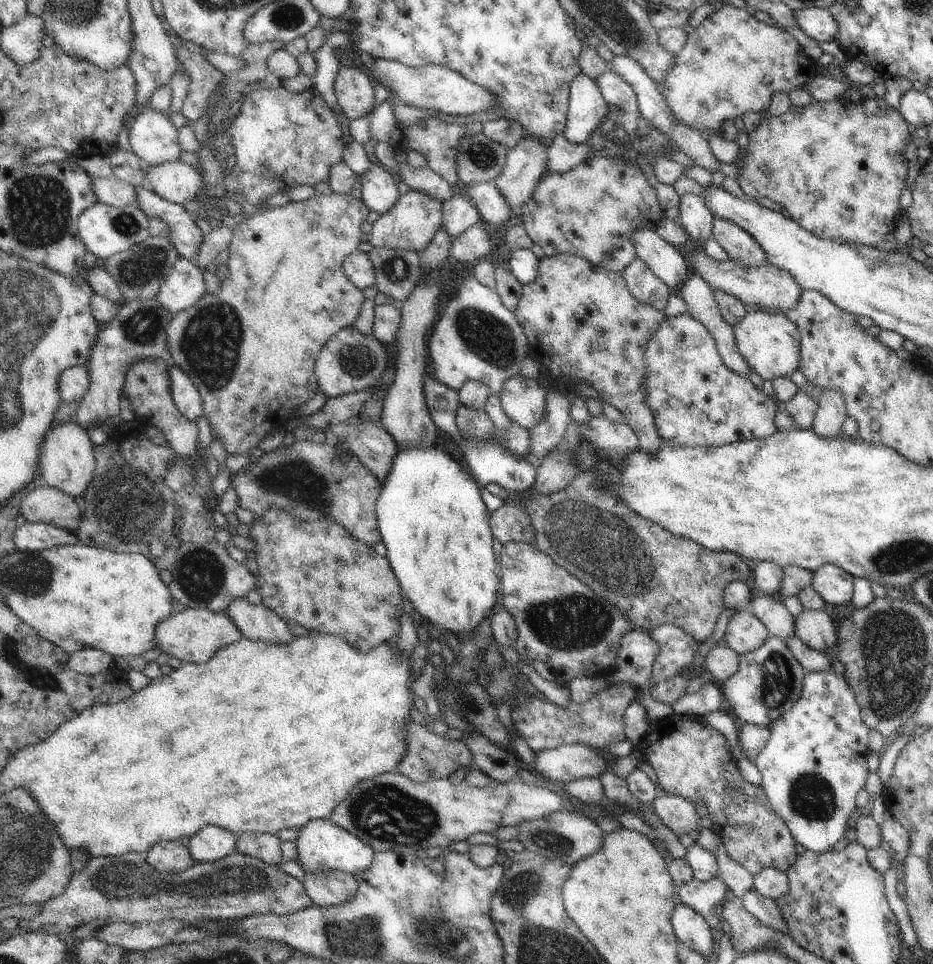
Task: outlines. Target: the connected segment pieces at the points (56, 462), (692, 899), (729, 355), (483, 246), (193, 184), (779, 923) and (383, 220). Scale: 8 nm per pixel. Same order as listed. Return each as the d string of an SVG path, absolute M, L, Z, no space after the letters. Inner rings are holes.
M75 416L67 423L56 427L53 431L48 430L44 438L44 446L42 452L40 452L39 461L42 485L58 489L74 500L78 496L85 498L96 468L95 448L93 448L88 433L75 421Z
M717 874L707 881L693 878L682 885L678 894L682 903L704 917L715 934L725 926L719 911L731 897L731 892L728 885Z
M690 270L680 295L687 304L687 312L700 321L714 337L721 359L730 370L748 376L749 364L737 349L733 326L720 314L714 296L715 290L700 276Z
M476 224L452 243L448 259L475 264L478 260L486 258L492 252L492 248L492 238L481 224Z
M180 159L147 169L148 188L171 203L184 205L185 202L193 200L205 183L202 175L194 167Z
M753 888L742 899L745 909L757 918L761 918L764 926L789 934L789 926L774 899L762 896Z
M410 189L406 195L396 201L396 204L388 212L380 215L378 220L373 222L372 231L369 234L370 244L379 249L422 252L441 227L443 204L420 191Z

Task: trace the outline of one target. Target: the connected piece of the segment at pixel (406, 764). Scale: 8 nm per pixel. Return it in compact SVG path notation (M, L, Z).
M410 721L407 728L407 749L395 770L412 782L421 783L430 779L448 779L459 768L472 766L470 749L461 740L446 740L443 736L432 733L432 730L416 721Z

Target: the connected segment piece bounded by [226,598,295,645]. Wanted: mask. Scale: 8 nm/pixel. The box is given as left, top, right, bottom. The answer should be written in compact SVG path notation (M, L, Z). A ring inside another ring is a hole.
M246 599L232 601L226 615L238 627L244 637L251 641L261 640L273 645L289 645L294 633L273 610L264 605L252 605Z

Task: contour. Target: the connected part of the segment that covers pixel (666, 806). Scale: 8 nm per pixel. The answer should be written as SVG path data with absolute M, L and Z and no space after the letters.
M668 794L657 796L652 807L662 822L676 834L691 834L700 826L696 807L685 798Z

